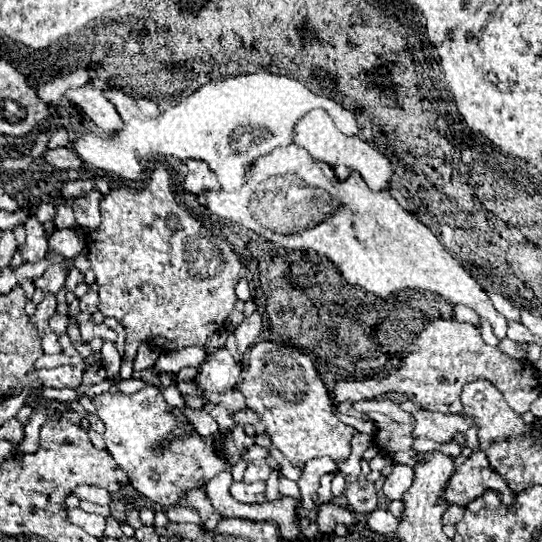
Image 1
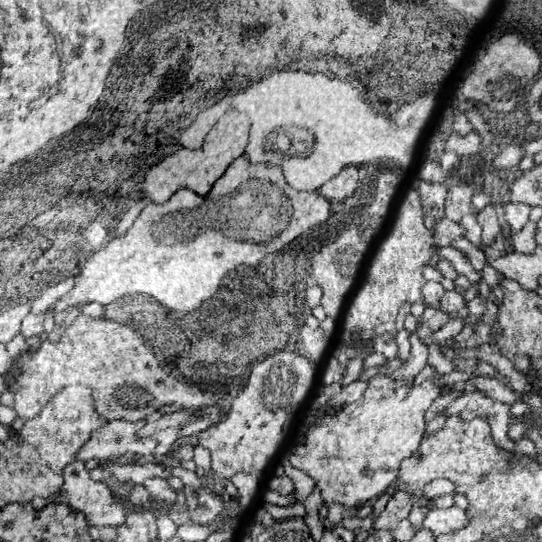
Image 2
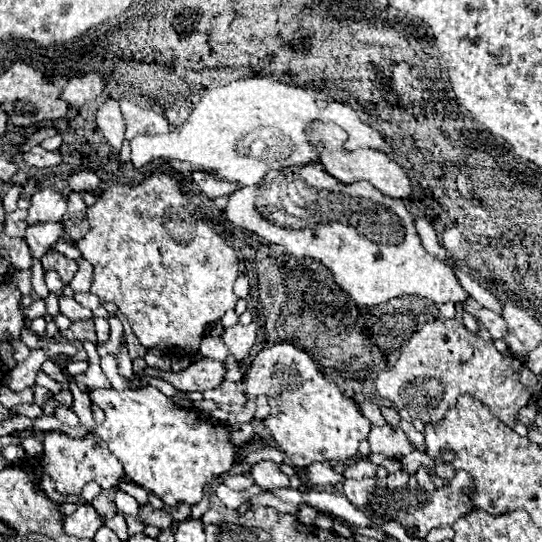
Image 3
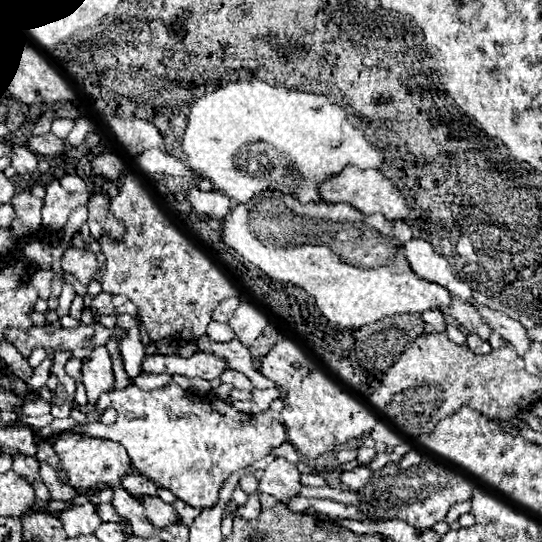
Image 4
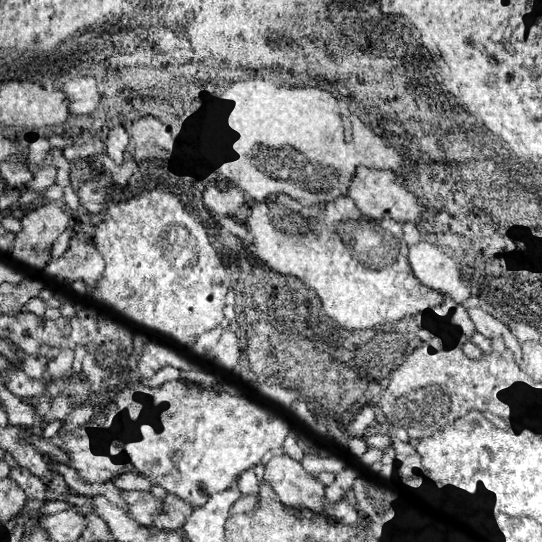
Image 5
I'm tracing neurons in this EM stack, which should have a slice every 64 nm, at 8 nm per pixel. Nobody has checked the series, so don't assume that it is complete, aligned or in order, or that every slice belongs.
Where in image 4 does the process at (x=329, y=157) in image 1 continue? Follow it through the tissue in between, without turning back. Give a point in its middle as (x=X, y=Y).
(x=368, y=191)

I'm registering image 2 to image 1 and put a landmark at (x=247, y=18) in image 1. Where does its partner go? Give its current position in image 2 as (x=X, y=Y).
(x=311, y=18)

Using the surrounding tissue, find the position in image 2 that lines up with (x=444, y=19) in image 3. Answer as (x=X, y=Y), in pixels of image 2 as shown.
(x=115, y=15)

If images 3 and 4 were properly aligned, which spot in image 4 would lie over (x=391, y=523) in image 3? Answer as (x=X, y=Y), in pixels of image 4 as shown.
(x=400, y=507)

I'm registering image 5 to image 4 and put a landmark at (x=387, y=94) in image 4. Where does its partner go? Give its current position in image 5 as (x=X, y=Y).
(x=389, y=94)

